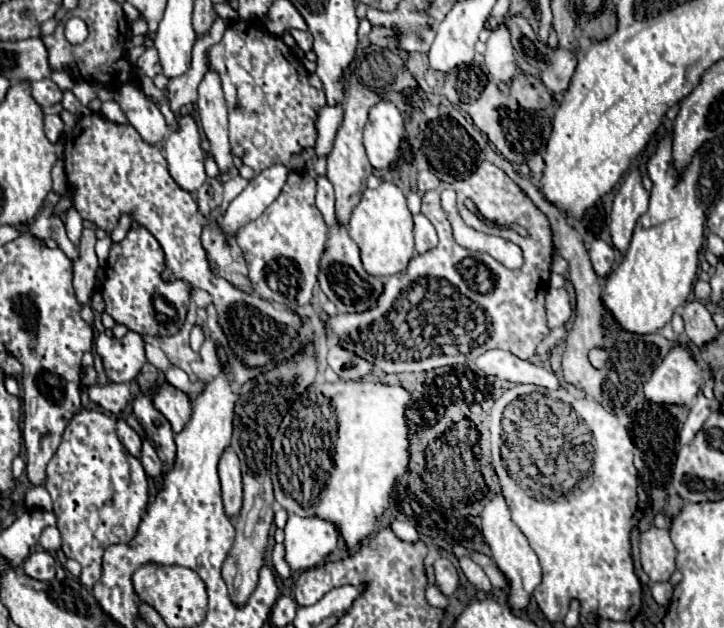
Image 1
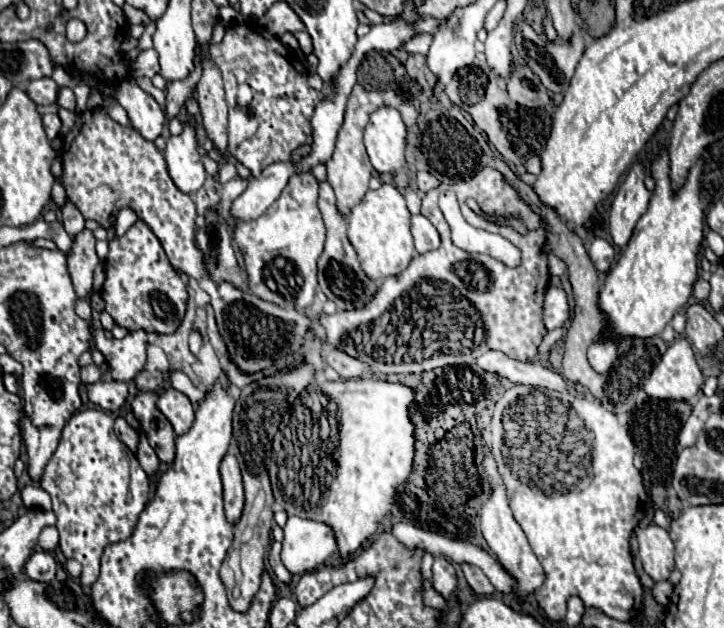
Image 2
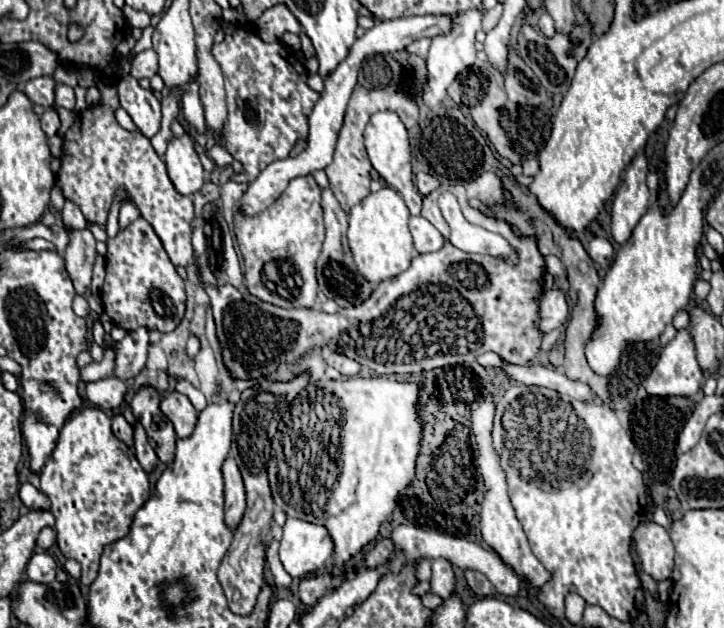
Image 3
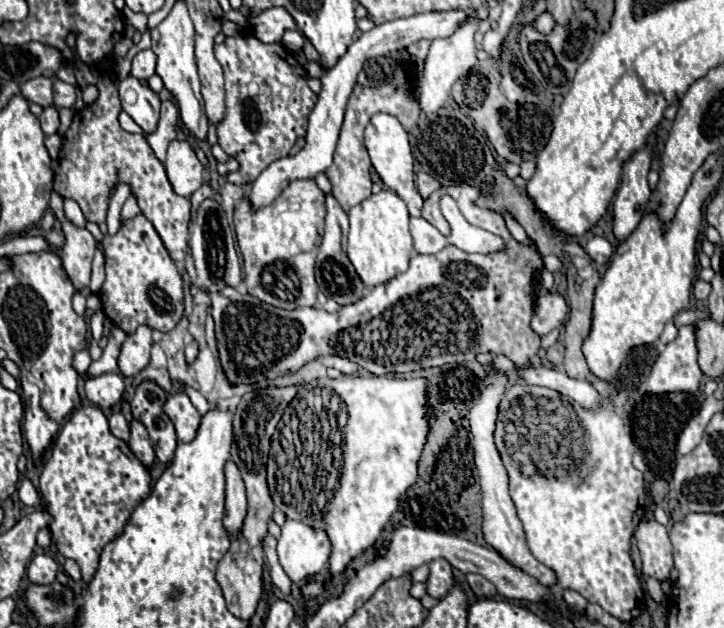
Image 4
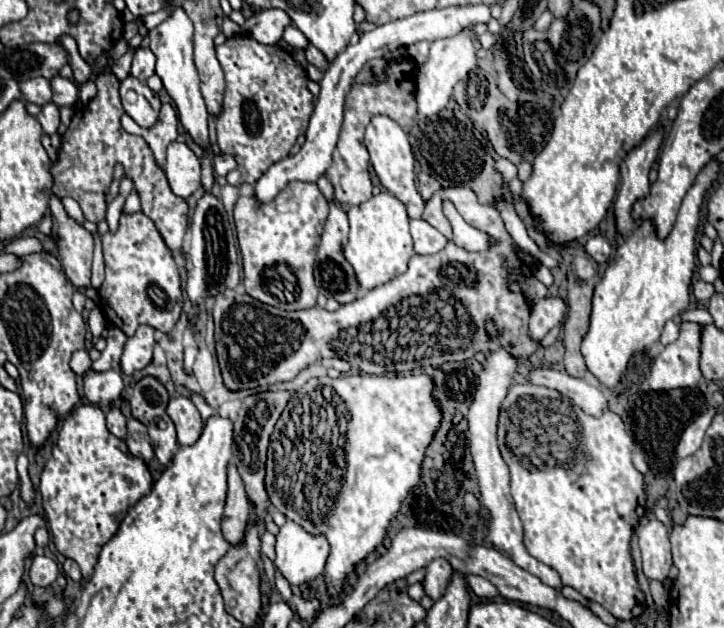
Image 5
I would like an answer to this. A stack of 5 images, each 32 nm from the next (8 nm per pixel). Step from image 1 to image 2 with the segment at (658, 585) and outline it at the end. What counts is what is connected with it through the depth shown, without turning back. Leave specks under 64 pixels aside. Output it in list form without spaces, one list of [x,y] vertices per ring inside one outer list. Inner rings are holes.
[[[664,580],[664,582],[656,582],[652,594],[654,594],[656,602],[660,602],[660,604],[666,606],[668,600],[670,600],[670,594],[672,594],[672,584],[670,584],[668,580]]]

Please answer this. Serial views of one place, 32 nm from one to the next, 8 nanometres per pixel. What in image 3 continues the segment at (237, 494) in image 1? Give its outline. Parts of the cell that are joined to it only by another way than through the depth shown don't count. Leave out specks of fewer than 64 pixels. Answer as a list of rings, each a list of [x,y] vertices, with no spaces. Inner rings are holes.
[[[228,458],[222,466],[224,474],[224,508],[226,508],[226,518],[224,522],[236,530],[240,526],[240,520],[244,516],[246,508],[246,494],[244,494],[244,482],[240,476],[240,470],[232,458]]]

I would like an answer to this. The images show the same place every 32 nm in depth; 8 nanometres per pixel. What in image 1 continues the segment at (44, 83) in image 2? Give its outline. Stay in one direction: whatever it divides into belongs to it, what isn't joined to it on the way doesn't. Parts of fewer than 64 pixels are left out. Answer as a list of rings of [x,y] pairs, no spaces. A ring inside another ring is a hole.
[[[50,78],[32,82],[32,84],[30,84],[30,92],[32,92],[32,98],[34,98],[40,106],[44,106],[44,108],[60,102],[60,98],[62,98],[62,90],[60,90]]]

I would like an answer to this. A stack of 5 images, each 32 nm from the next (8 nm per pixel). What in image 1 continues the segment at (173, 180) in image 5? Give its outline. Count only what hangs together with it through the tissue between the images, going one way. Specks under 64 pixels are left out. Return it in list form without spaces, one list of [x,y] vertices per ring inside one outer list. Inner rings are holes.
[[[190,114],[178,116],[178,130],[164,140],[164,156],[170,176],[180,188],[194,194],[204,184],[204,154],[196,120]]]

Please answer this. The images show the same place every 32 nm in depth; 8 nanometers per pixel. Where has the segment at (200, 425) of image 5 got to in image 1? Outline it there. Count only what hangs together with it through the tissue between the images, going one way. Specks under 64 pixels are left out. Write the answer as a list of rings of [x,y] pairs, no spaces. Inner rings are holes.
[[[160,384],[154,396],[154,406],[168,418],[174,432],[180,432],[180,428],[188,424],[188,416],[192,416],[190,398],[170,384]]]

